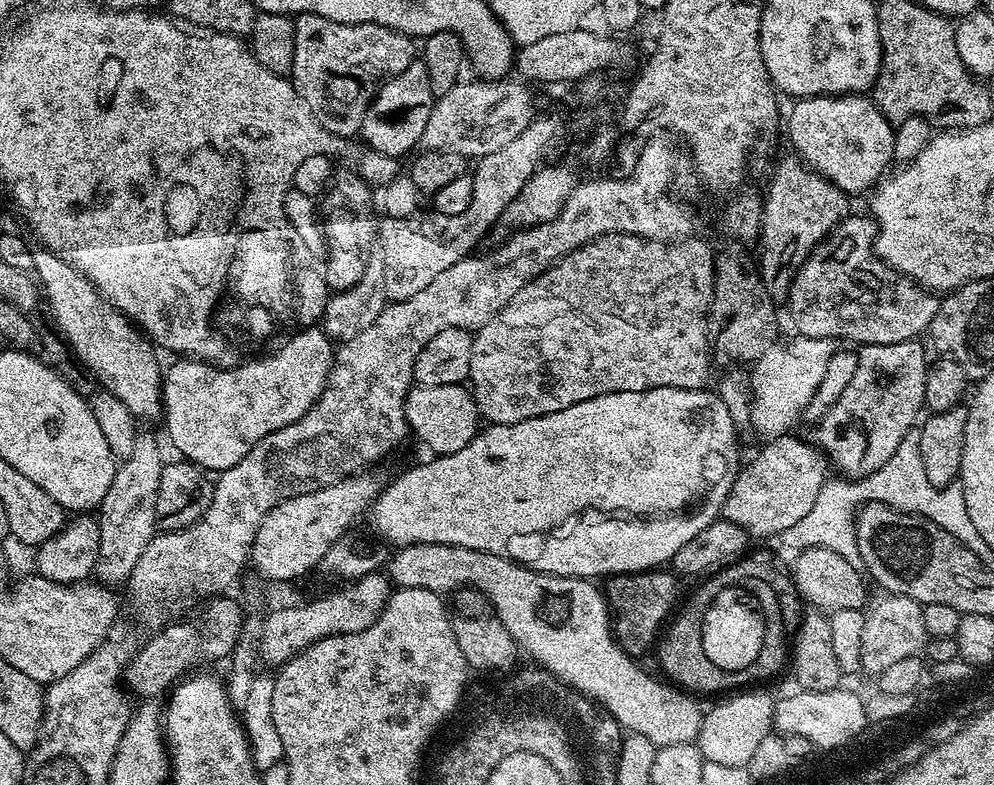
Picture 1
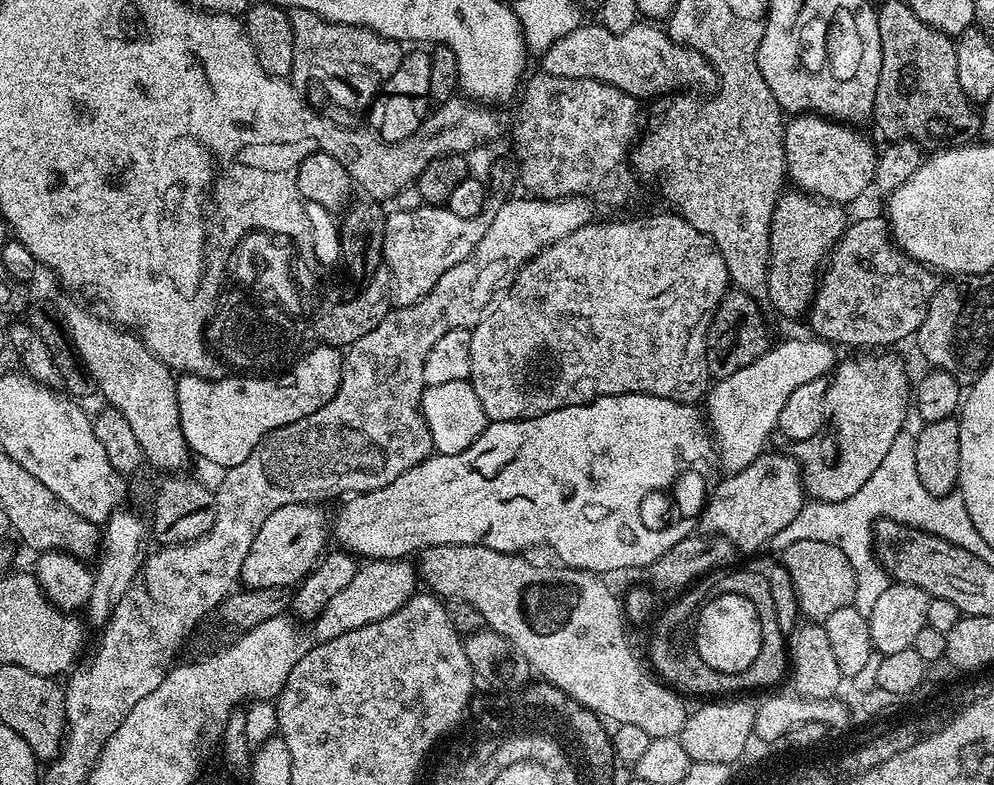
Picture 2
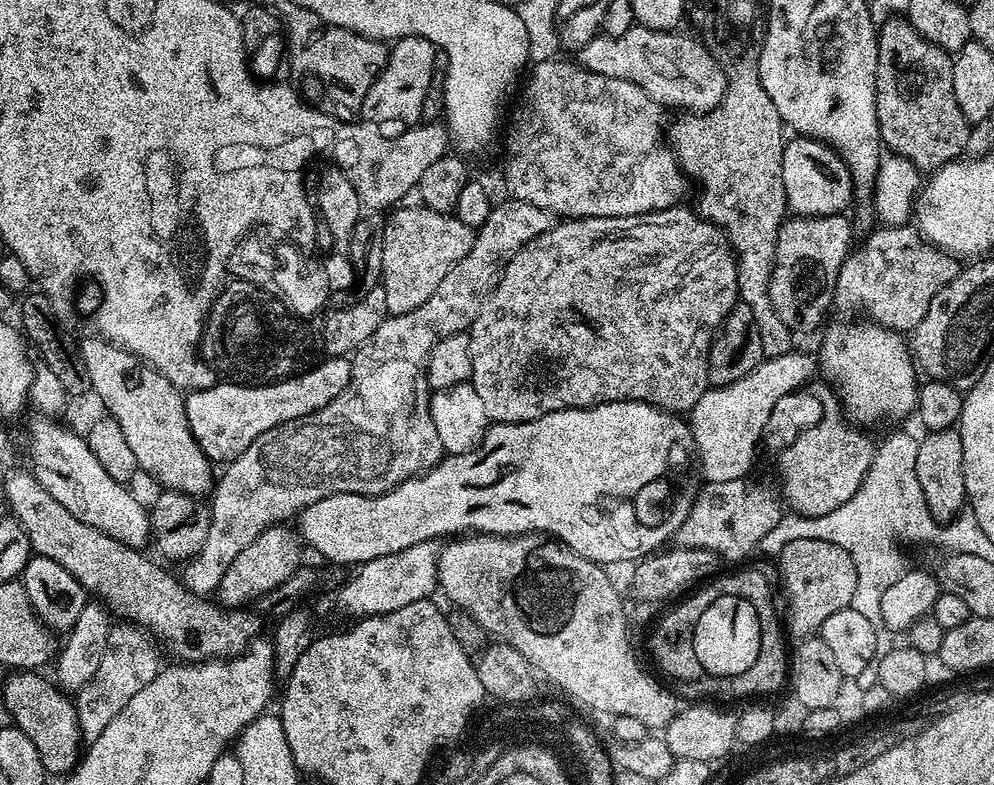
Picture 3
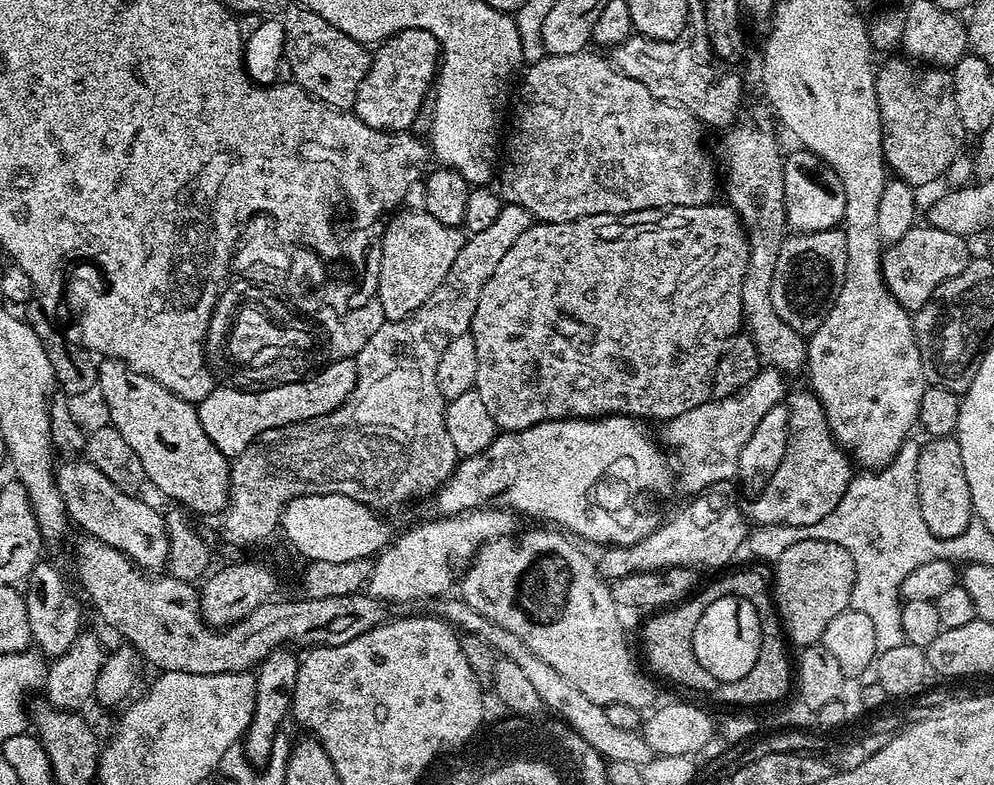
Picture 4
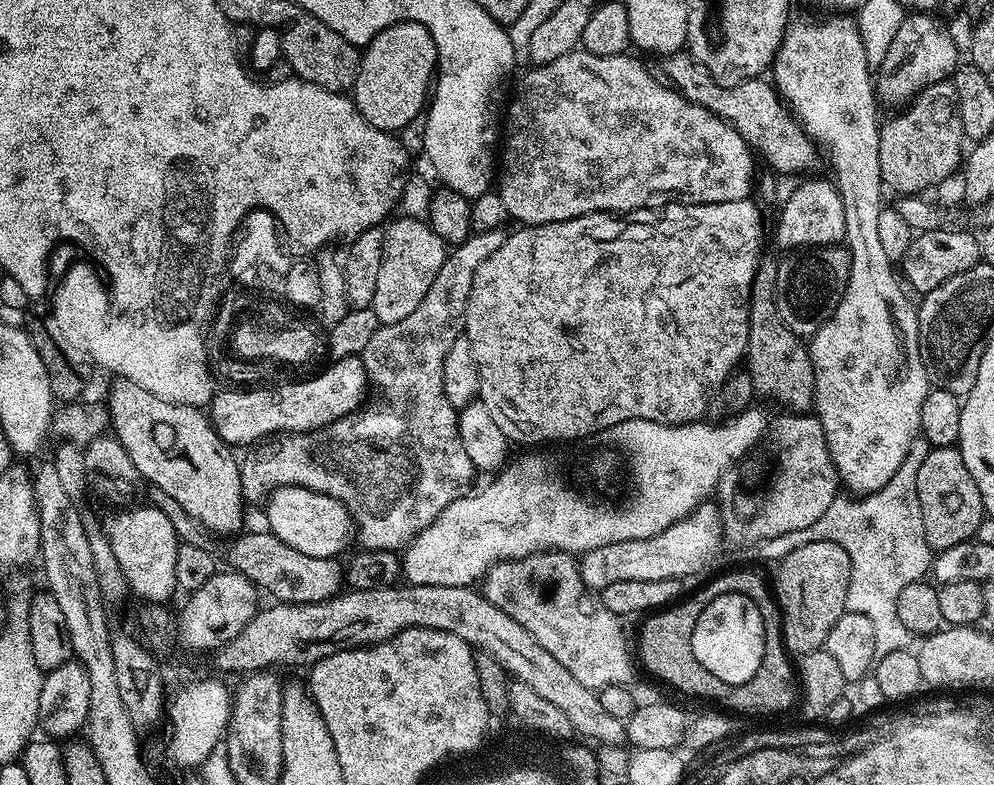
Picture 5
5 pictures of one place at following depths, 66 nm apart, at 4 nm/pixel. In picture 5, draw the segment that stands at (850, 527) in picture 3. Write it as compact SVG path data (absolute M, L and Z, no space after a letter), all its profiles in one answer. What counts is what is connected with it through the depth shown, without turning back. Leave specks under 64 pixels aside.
M917 438L898 468L898 474L894 474L882 490L859 498L837 494L826 514L822 514L814 526L806 526L806 530L794 530L790 534L778 534L778 538L766 538L758 545L761 558L773 562L784 560L790 550L798 550L798 546L806 542L825 540L842 546L842 550L850 554L852 567L846 609L870 618L874 625L877 657L894 654L894 650L911 649L914 644L914 635L898 618L898 596L907 584L927 577L933 564L934 551L927 544L918 500L918 470L929 451L929 445Z

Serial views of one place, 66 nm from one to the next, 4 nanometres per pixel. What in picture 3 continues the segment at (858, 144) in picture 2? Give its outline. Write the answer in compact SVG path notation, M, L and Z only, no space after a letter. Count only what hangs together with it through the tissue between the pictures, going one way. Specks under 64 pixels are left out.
M797 135L792 139L785 143L782 154L782 186L786 186L789 209L798 216L838 216L847 213L848 203L854 200L854 185L850 170L840 153L812 136Z

